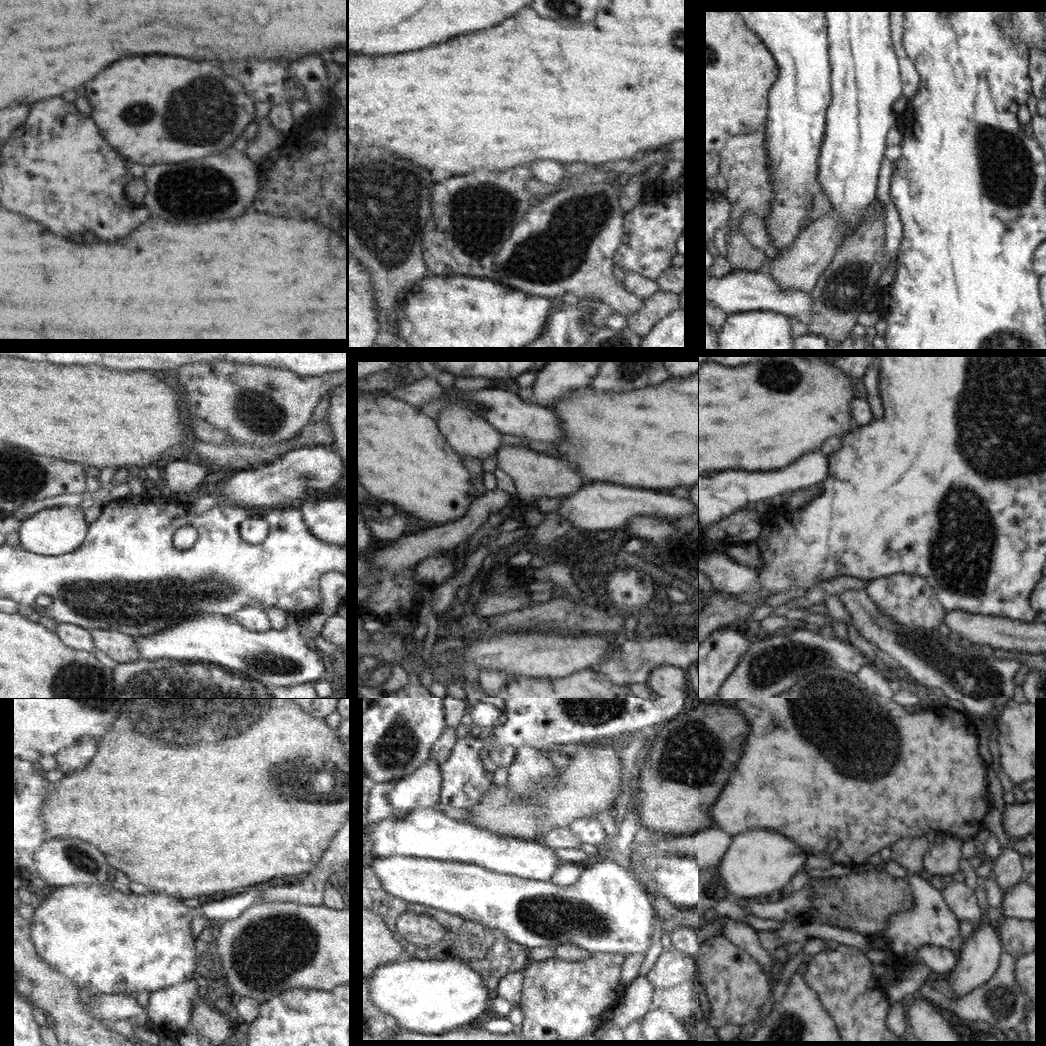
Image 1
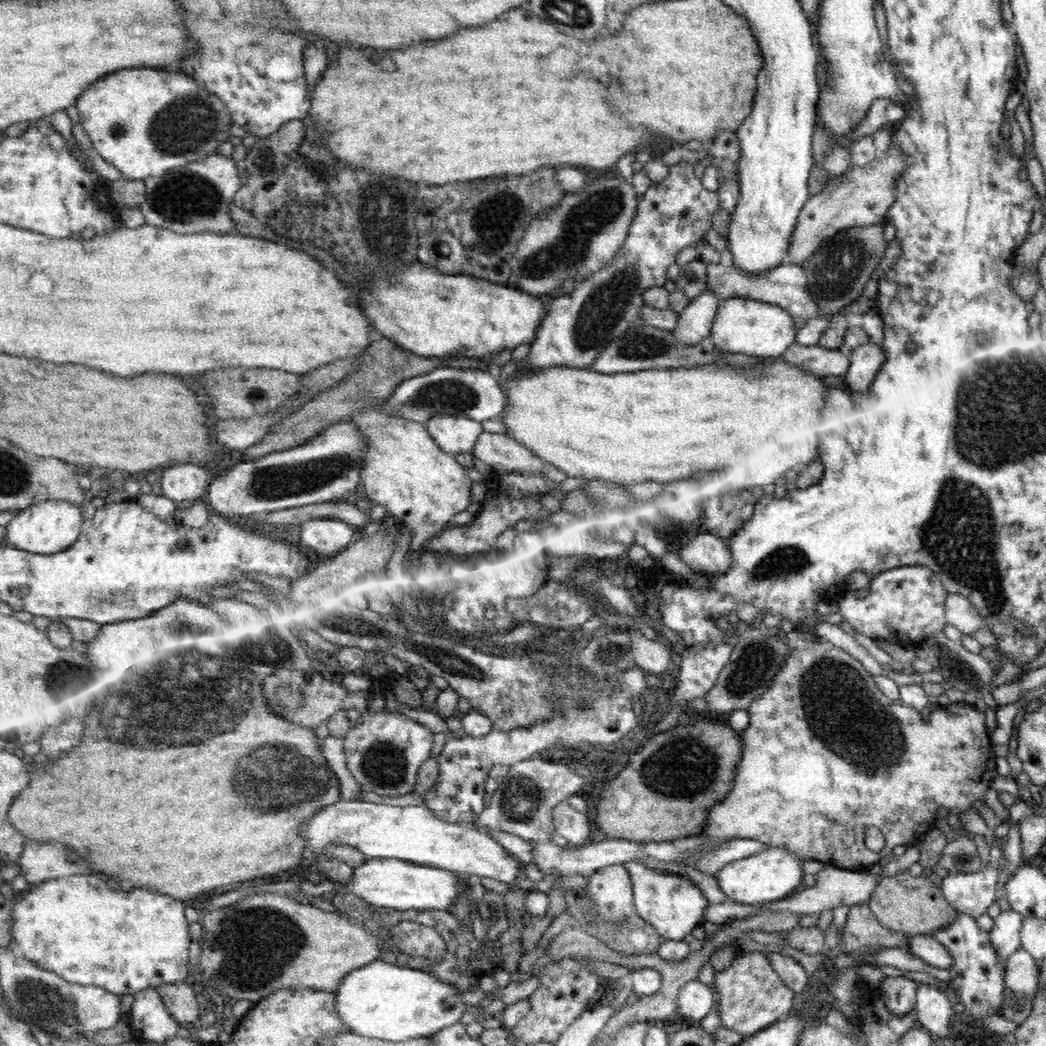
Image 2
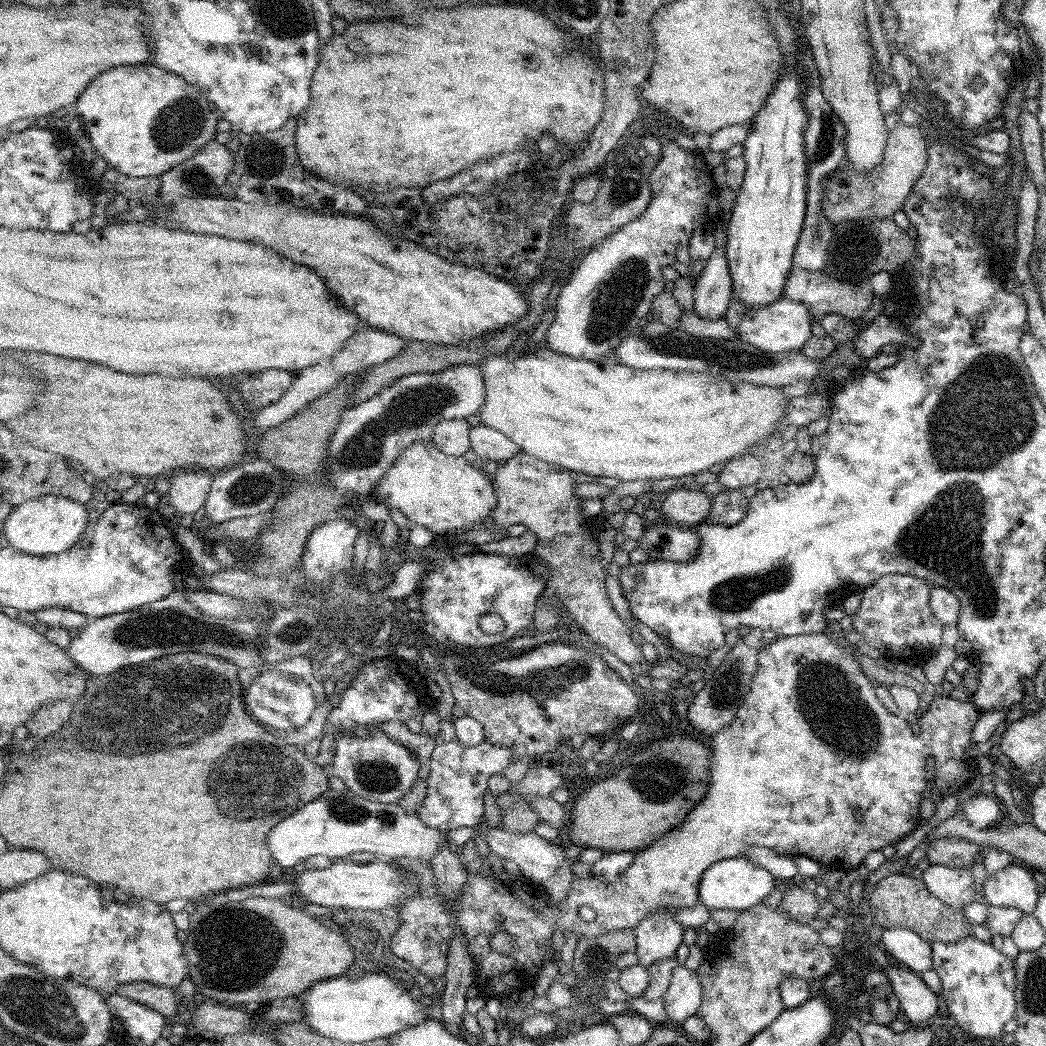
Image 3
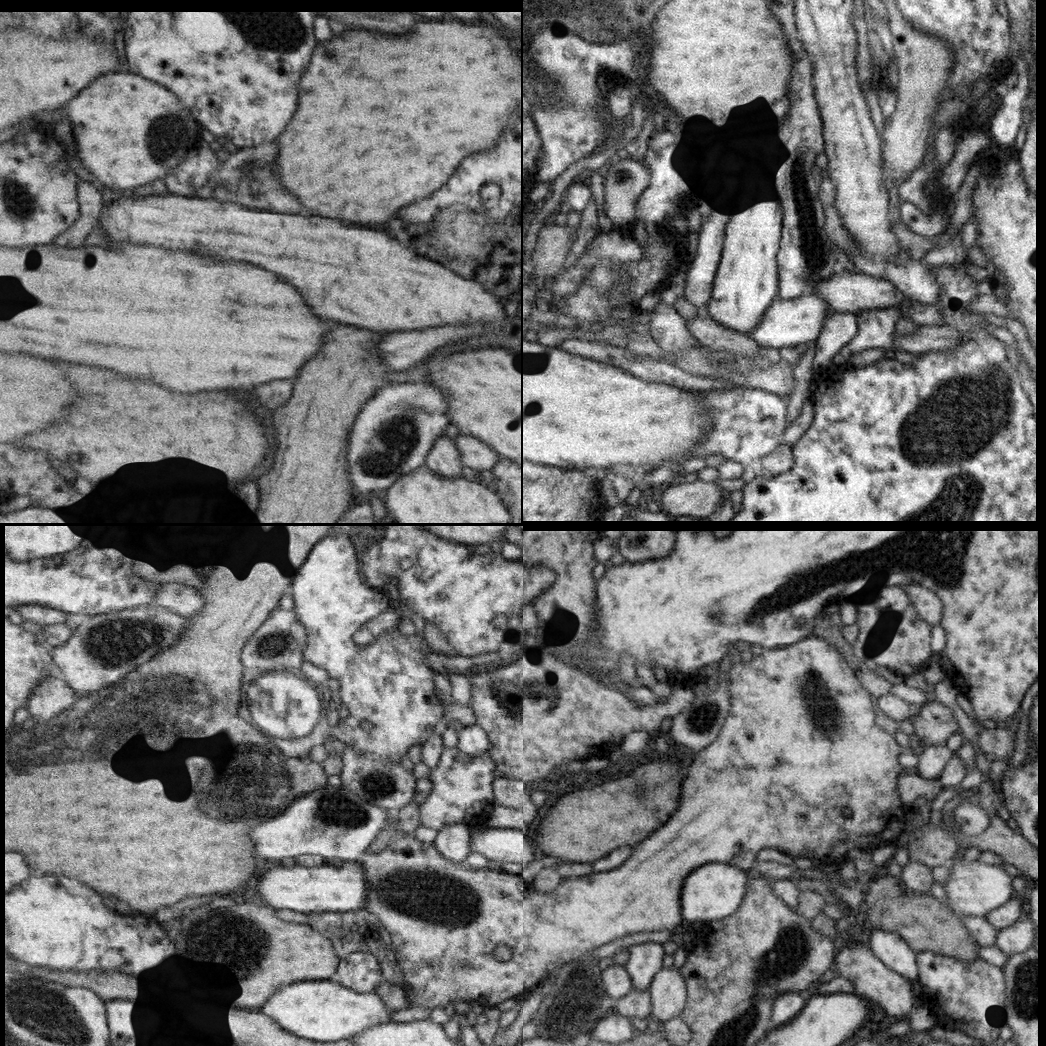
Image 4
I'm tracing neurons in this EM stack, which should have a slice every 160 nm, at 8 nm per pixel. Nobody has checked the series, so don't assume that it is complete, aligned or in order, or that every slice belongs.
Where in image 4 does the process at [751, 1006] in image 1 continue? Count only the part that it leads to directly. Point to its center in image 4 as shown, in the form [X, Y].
[735, 969]

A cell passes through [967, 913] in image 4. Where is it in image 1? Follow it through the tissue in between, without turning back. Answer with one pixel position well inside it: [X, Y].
[1021, 902]

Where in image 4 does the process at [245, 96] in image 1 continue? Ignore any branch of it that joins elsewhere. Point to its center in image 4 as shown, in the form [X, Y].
[129, 130]

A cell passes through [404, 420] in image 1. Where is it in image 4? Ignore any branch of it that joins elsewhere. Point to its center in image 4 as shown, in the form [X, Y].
[463, 517]

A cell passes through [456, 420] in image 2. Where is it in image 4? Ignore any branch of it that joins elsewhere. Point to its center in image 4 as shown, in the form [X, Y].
[446, 459]

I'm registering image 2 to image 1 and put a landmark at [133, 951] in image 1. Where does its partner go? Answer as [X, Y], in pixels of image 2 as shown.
[126, 948]

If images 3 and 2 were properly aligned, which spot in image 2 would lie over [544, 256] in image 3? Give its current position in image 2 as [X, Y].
[537, 258]

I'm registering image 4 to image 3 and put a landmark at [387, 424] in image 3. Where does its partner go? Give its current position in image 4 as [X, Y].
[385, 435]

